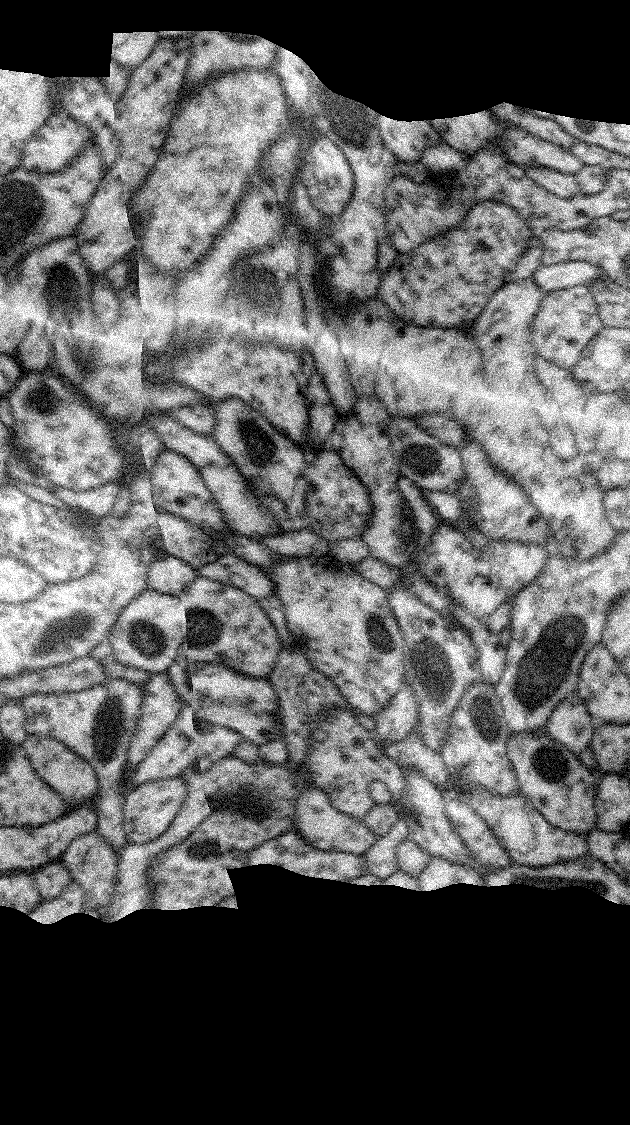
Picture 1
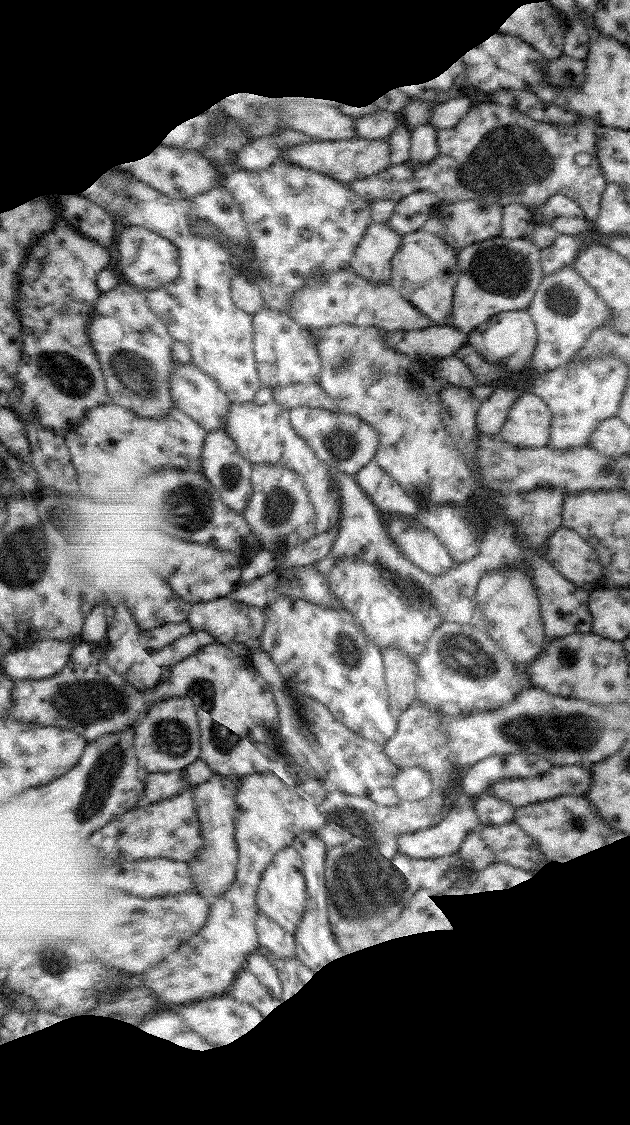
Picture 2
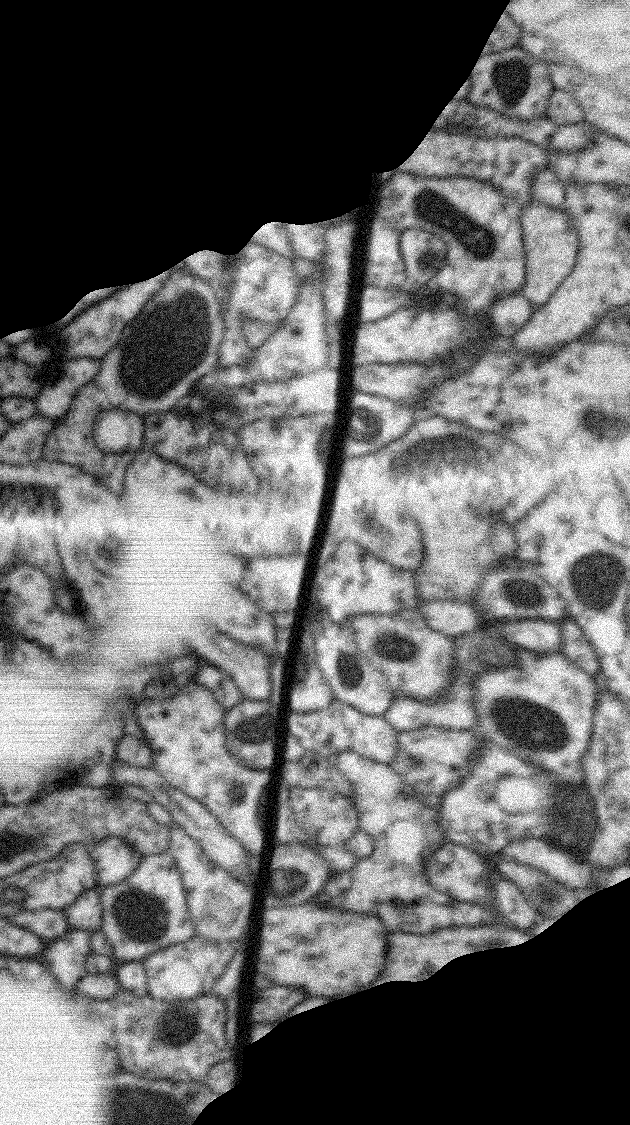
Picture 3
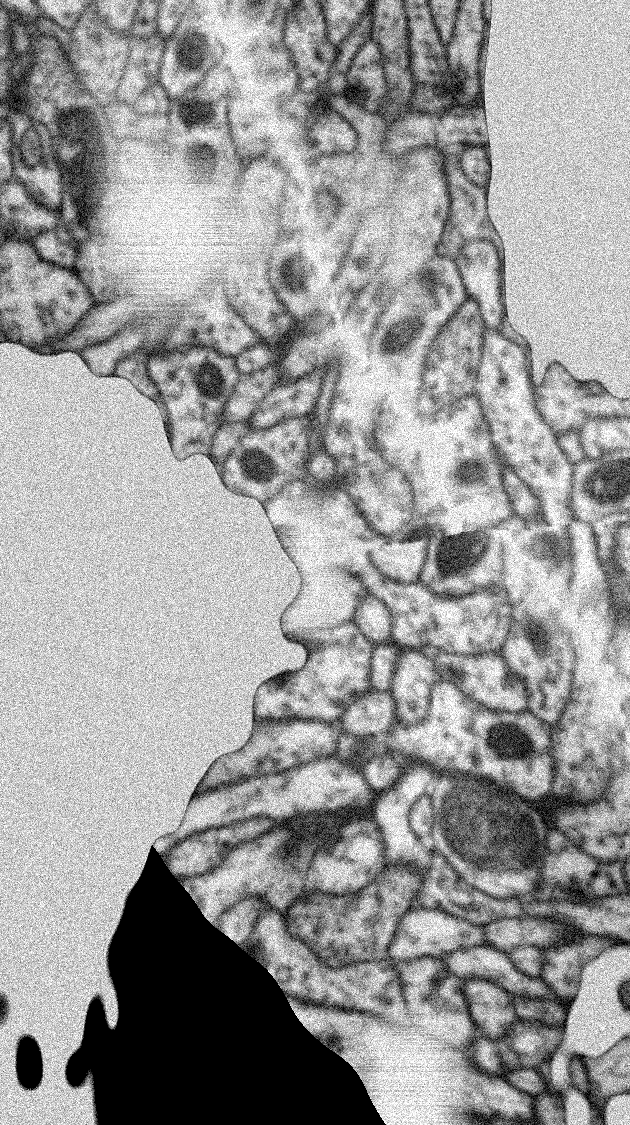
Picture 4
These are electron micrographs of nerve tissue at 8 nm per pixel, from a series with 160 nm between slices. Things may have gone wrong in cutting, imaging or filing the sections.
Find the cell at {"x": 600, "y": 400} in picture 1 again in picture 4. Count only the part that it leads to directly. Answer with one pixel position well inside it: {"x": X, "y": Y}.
{"x": 59, "y": 247}

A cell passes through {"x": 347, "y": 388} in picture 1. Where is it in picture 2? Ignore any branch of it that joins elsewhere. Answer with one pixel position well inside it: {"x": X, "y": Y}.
{"x": 198, "y": 397}

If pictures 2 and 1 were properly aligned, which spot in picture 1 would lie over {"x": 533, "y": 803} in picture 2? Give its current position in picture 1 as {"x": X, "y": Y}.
{"x": 451, "y": 866}

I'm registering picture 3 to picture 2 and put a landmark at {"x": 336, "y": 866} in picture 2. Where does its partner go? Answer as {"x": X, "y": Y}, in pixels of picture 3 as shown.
{"x": 206, "y": 335}

